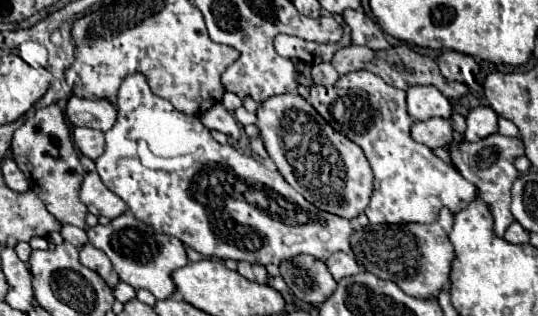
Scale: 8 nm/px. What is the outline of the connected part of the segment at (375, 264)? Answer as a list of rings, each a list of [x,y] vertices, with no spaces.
[[[441,210],[439,220],[433,224],[369,224],[351,236],[351,248],[357,262],[367,272],[373,272],[383,280],[397,282],[409,296],[431,298],[449,286],[451,262],[455,258],[449,242],[451,226],[453,214],[449,214],[449,210]]]

